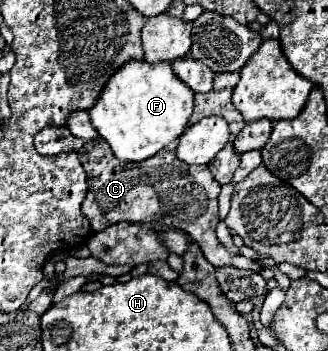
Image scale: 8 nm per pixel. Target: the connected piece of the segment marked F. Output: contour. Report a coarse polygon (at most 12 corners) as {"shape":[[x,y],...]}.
{"shape":[[130,60],[88,116],[118,160],[188,128],[194,92],[170,62]]}

